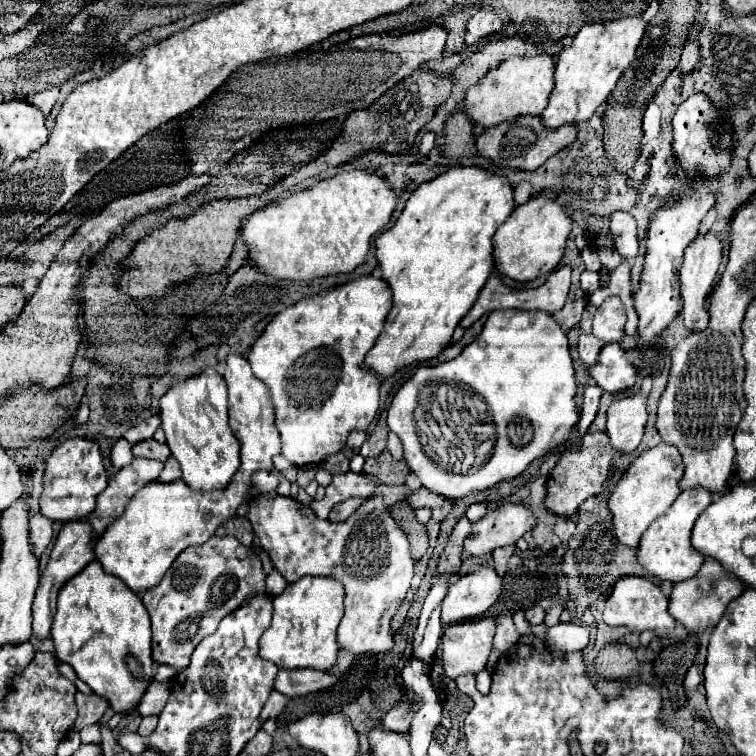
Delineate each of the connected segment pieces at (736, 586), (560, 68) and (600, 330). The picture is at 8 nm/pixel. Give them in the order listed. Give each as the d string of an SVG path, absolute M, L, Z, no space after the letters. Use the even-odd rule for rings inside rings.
M705 559L701 569L697 571L697 575L673 585L673 591L669 597L669 615L677 623L681 623L689 635L699 635L707 629L713 629L719 623L729 601L739 597L743 593L743 589L745 587L741 583L735 583L735 577L725 573L717 561Z
M641 15L621 17L601 23L589 23L579 29L569 49L559 53L555 69L555 89L549 97L549 105L543 111L543 121L549 129L557 129L565 123L579 123L589 119L595 109L609 97L623 71L633 61L633 55L645 35L647 23Z
M607 297L593 317L593 335L603 343L621 343L625 331L625 307L619 297Z

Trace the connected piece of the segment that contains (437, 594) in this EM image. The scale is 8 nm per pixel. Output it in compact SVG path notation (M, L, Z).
M444 574L441 576L439 581L437 581L437 583L431 587L421 610L421 615L418 620L415 636L421 635L432 611L435 607L441 604L442 600L447 594L449 578L450 575Z

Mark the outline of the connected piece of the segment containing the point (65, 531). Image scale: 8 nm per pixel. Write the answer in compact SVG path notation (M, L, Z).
M69 521L63 525L55 547L51 551L51 561L45 569L45 573L41 575L39 581L39 589L33 601L33 633L39 639L49 637L49 629L51 629L51 621L55 615L55 603L57 603L57 593L63 587L65 581L69 581L73 575L77 575L87 563L91 563L95 559L93 553L93 527L89 521Z

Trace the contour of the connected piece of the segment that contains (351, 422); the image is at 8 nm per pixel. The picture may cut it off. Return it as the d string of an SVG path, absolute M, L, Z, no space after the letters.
M361 275L345 285L327 289L323 293L305 297L271 319L265 331L249 349L249 363L253 375L257 375L271 389L275 405L275 423L281 435L281 453L297 467L307 463L321 463L327 455L337 453L347 441L349 431L369 429L379 409L379 385L377 373L363 367L367 353L379 339L389 309L393 305L393 291L381 277Z

